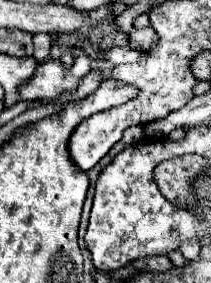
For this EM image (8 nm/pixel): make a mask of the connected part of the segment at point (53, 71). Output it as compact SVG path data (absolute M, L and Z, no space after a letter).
M78 56L74 66L66 70L58 60L40 62L34 70L34 76L20 86L18 94L22 100L42 100L42 98L56 98L60 92L76 90L80 78L90 70L90 58Z

